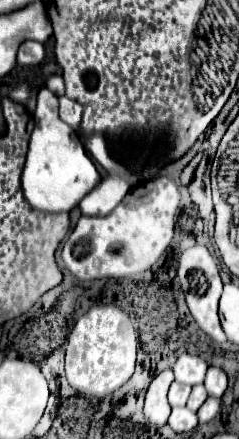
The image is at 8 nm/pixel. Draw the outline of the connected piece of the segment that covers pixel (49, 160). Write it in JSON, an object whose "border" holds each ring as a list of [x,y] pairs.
{"border":[[[42,87],[37,94],[33,112],[35,129],[29,141],[29,153],[21,175],[21,189],[27,203],[43,213],[69,213],[79,201],[101,183],[101,175],[87,155],[77,133],[59,117],[57,95]]]}

